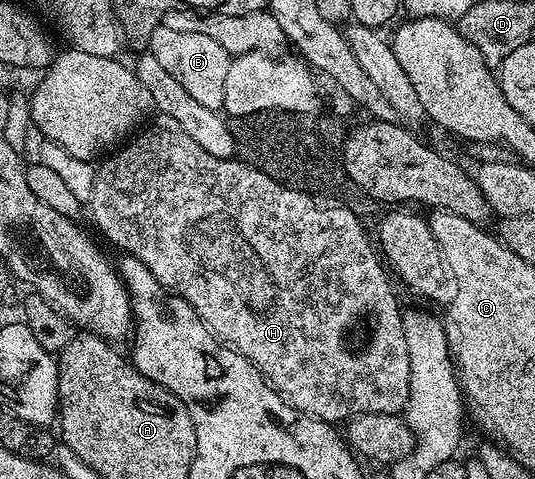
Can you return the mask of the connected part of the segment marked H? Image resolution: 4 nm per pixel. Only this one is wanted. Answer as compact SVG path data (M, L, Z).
M156 114L130 142L108 154L95 167L89 206L91 219L99 226L100 233L113 246L120 247L120 252L137 257L137 261L141 261L145 269L149 269L149 273L153 273L153 277L157 277L160 285L167 288L170 294L179 295L189 301L203 324L221 342L241 352L290 407L296 407L303 415L332 425L342 424L355 415L365 413L398 415L406 408L409 397L409 349L405 349L401 306L395 300L395 291L387 280L388 268L372 236L371 239L367 236L362 221L350 211L349 206L316 203L303 195L279 190L275 183L268 182L263 175L258 175L247 167L236 166L228 159L218 159L211 153L205 153L205 149L201 149L201 145L197 145L197 141L193 141L193 137L189 137L189 133L185 133L185 129L181 129L181 125L173 121L173 117L160 114Z

